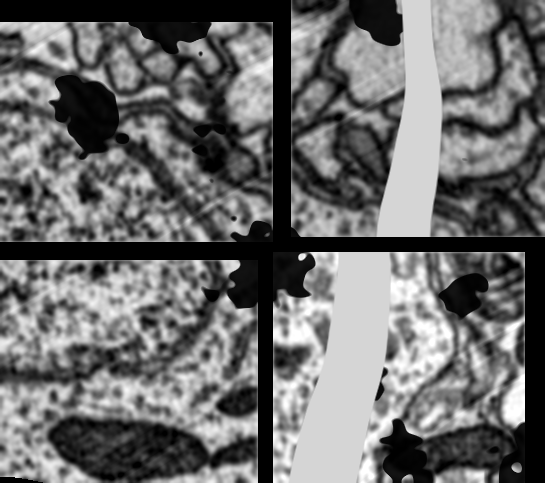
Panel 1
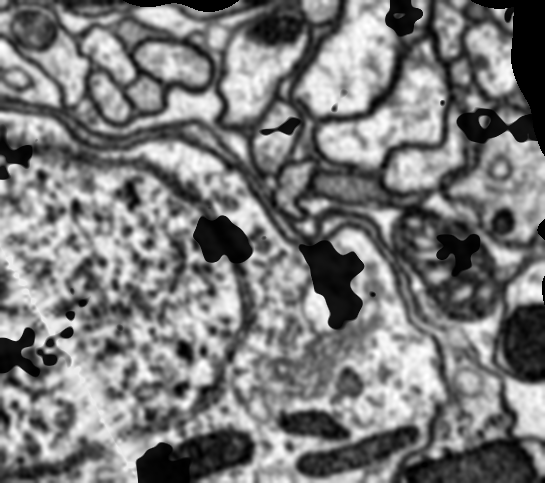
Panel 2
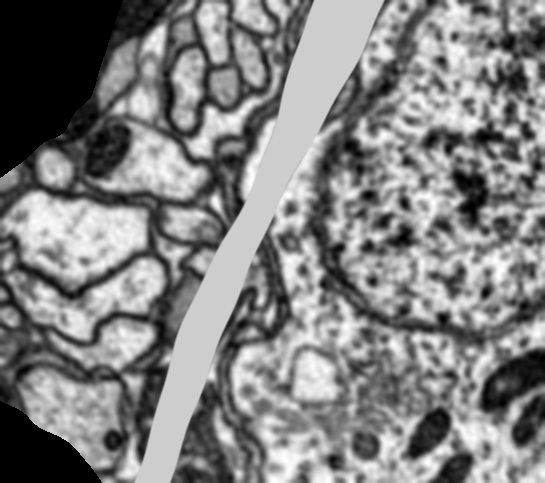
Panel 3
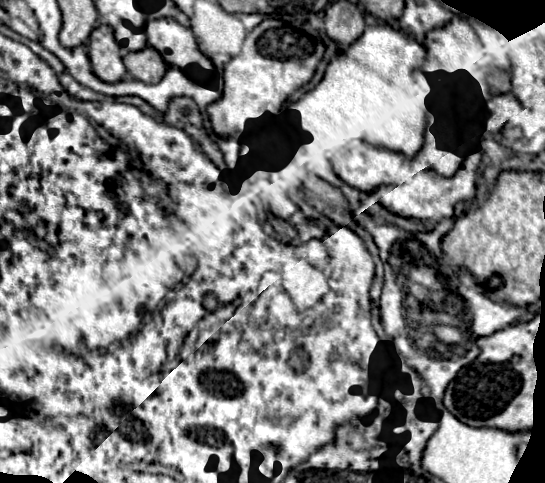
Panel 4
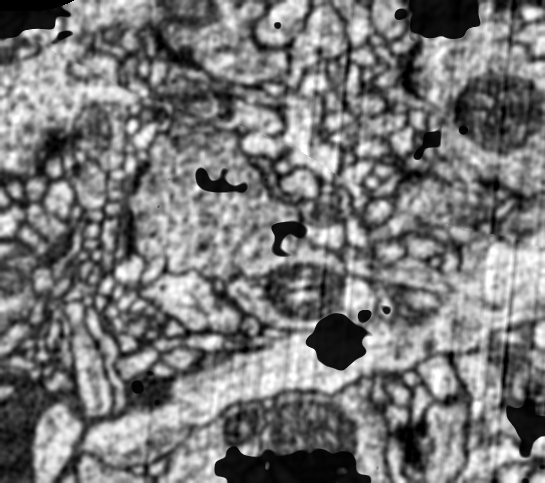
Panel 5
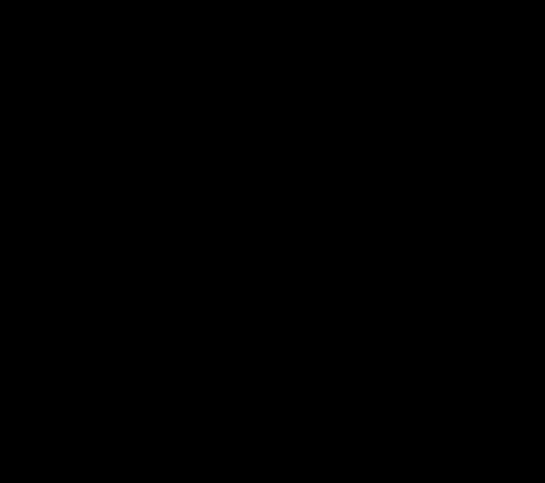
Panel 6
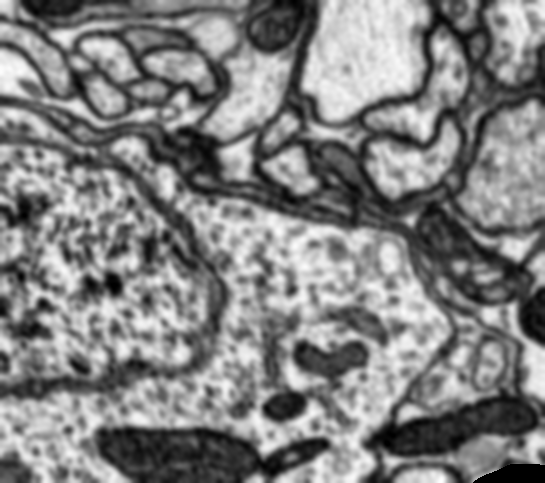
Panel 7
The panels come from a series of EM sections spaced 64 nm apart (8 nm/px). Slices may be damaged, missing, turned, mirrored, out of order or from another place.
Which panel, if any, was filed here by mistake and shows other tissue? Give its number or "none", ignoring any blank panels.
5

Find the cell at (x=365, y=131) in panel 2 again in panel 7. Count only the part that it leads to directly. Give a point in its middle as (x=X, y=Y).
(x=451, y=78)

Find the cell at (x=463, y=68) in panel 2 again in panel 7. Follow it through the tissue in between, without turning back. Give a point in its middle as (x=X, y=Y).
(x=478, y=44)

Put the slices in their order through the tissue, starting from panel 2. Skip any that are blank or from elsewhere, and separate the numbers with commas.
2, 3, 4, 1, 7

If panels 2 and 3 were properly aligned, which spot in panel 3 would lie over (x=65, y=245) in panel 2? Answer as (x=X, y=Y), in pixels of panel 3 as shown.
(x=449, y=135)

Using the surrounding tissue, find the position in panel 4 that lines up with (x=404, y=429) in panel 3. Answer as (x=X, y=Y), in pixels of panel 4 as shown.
(x=252, y=369)

